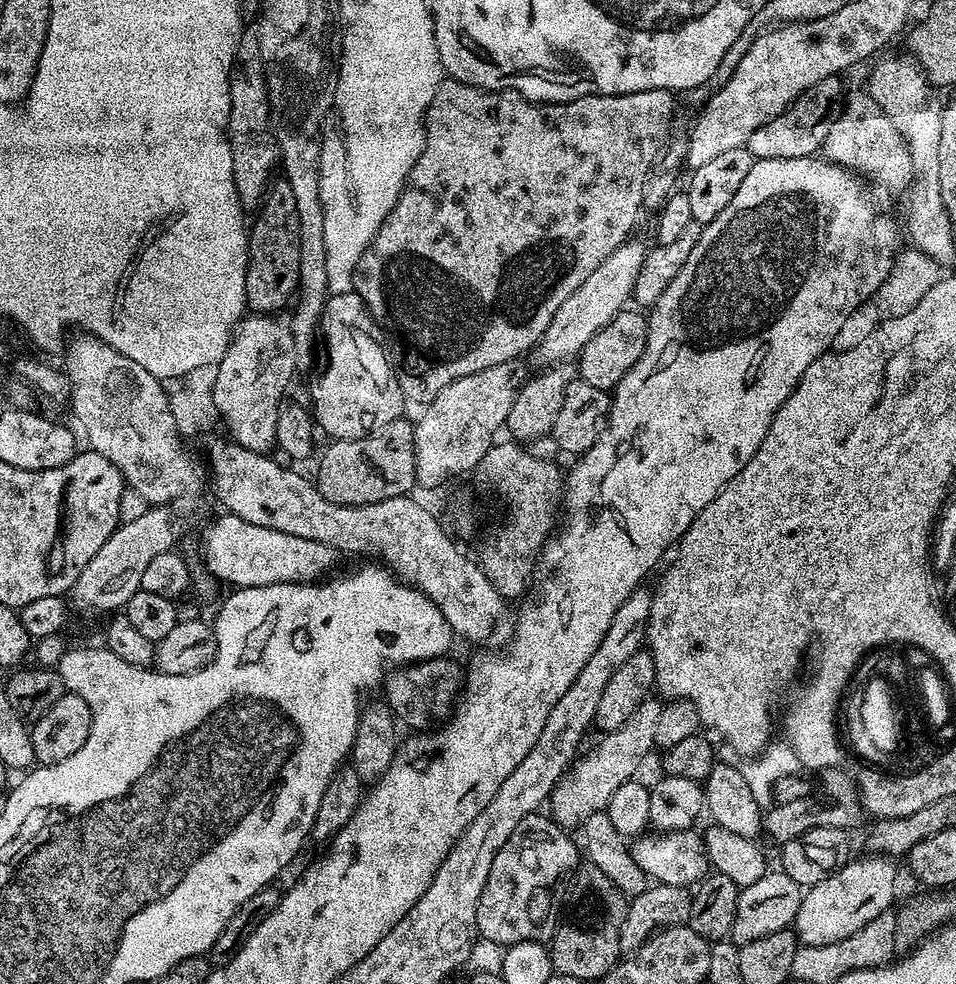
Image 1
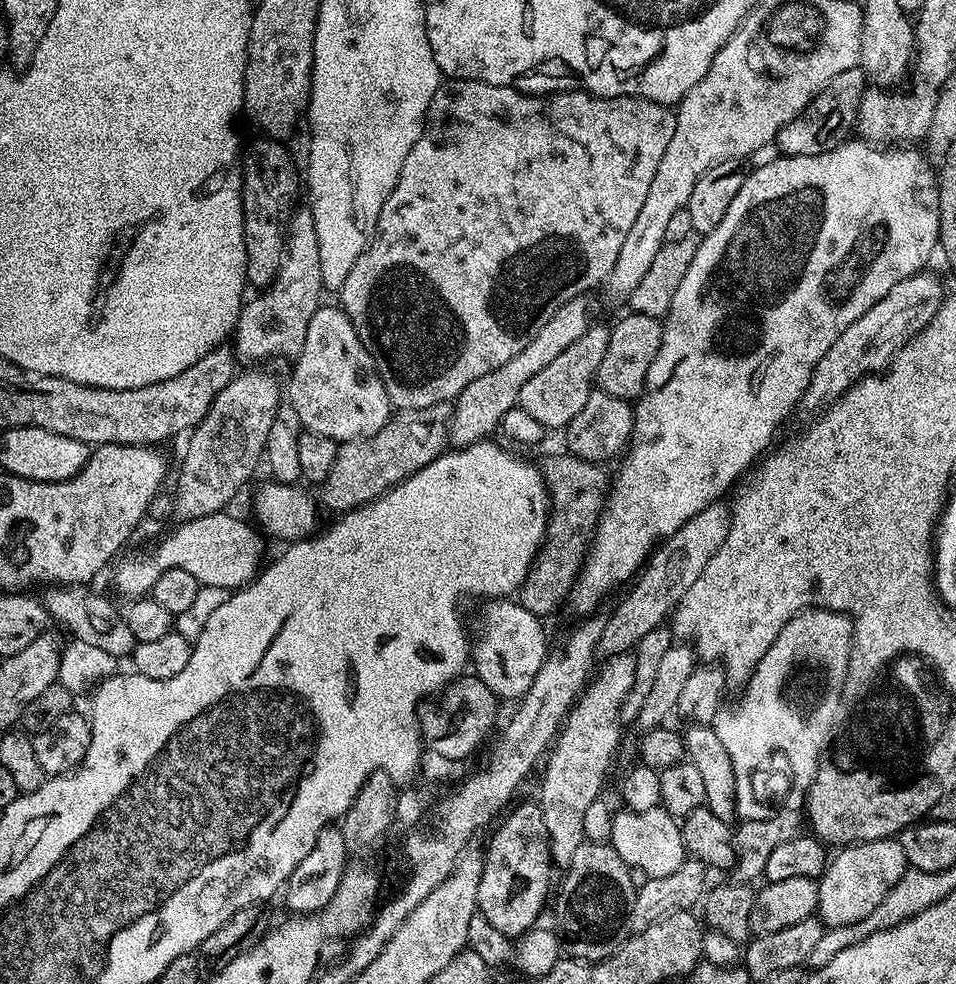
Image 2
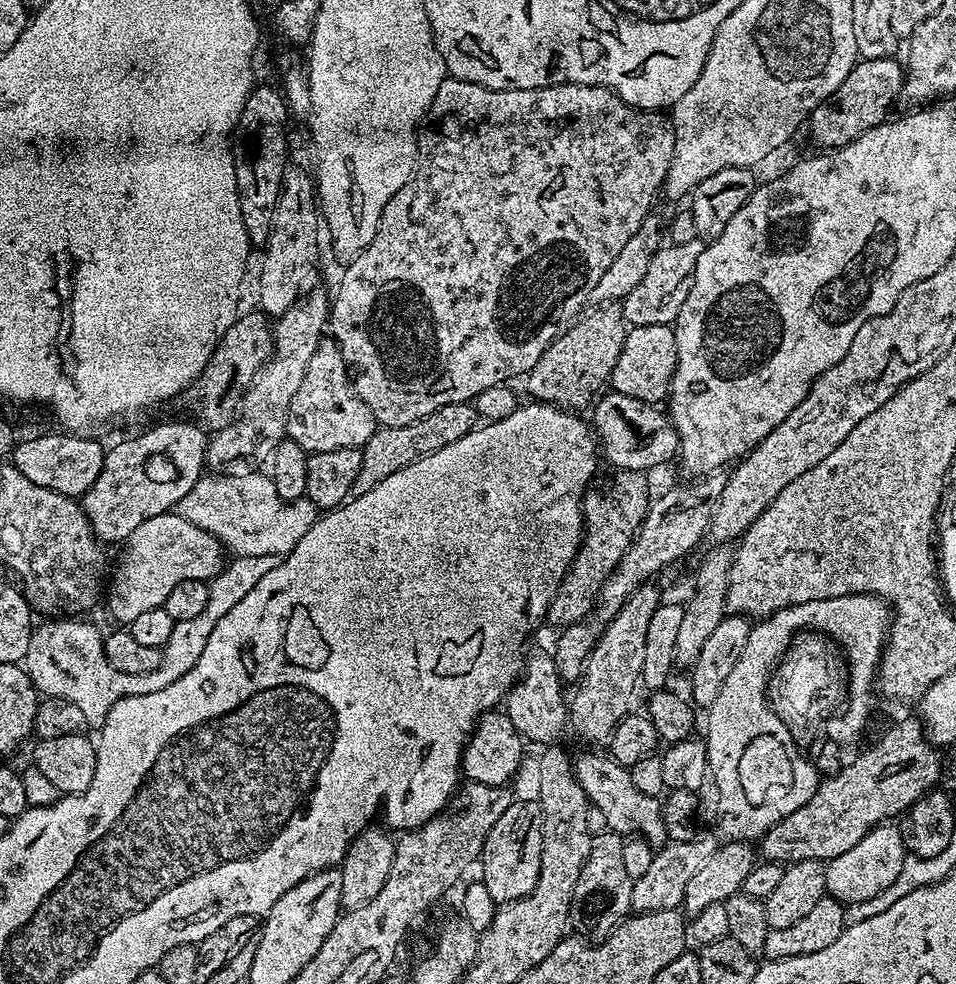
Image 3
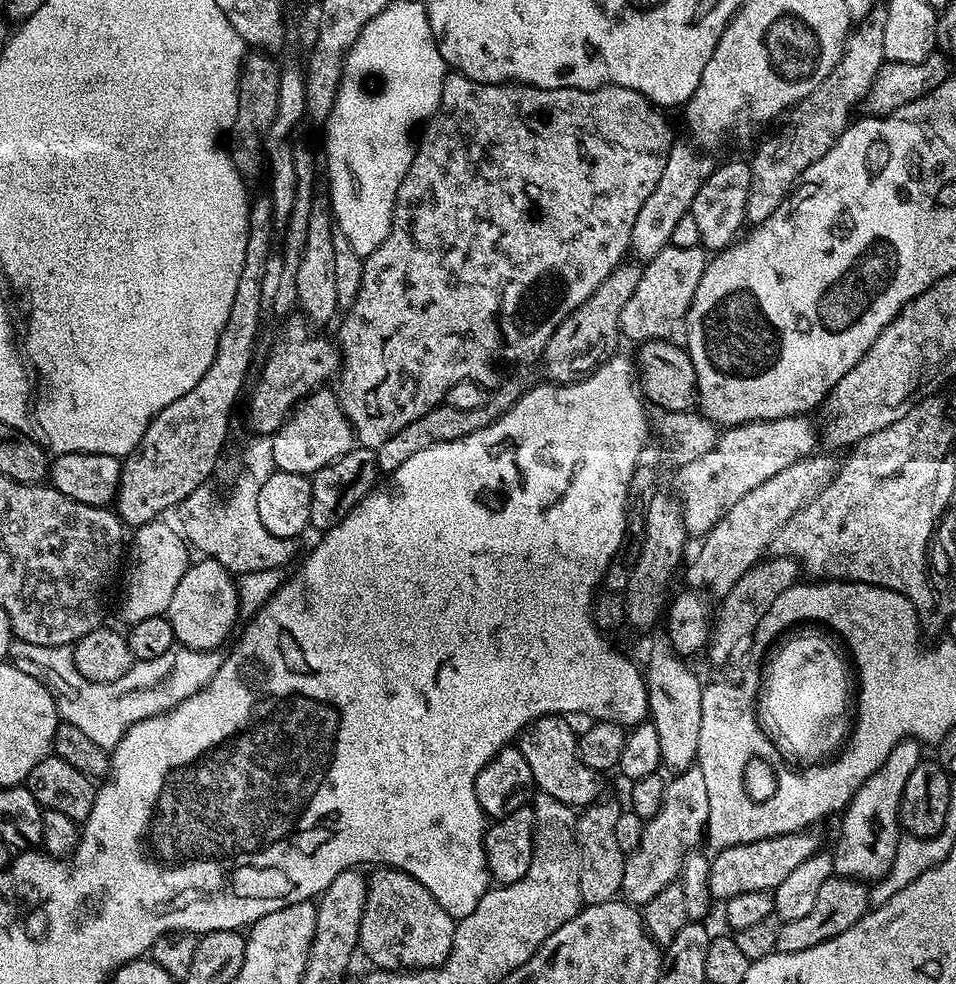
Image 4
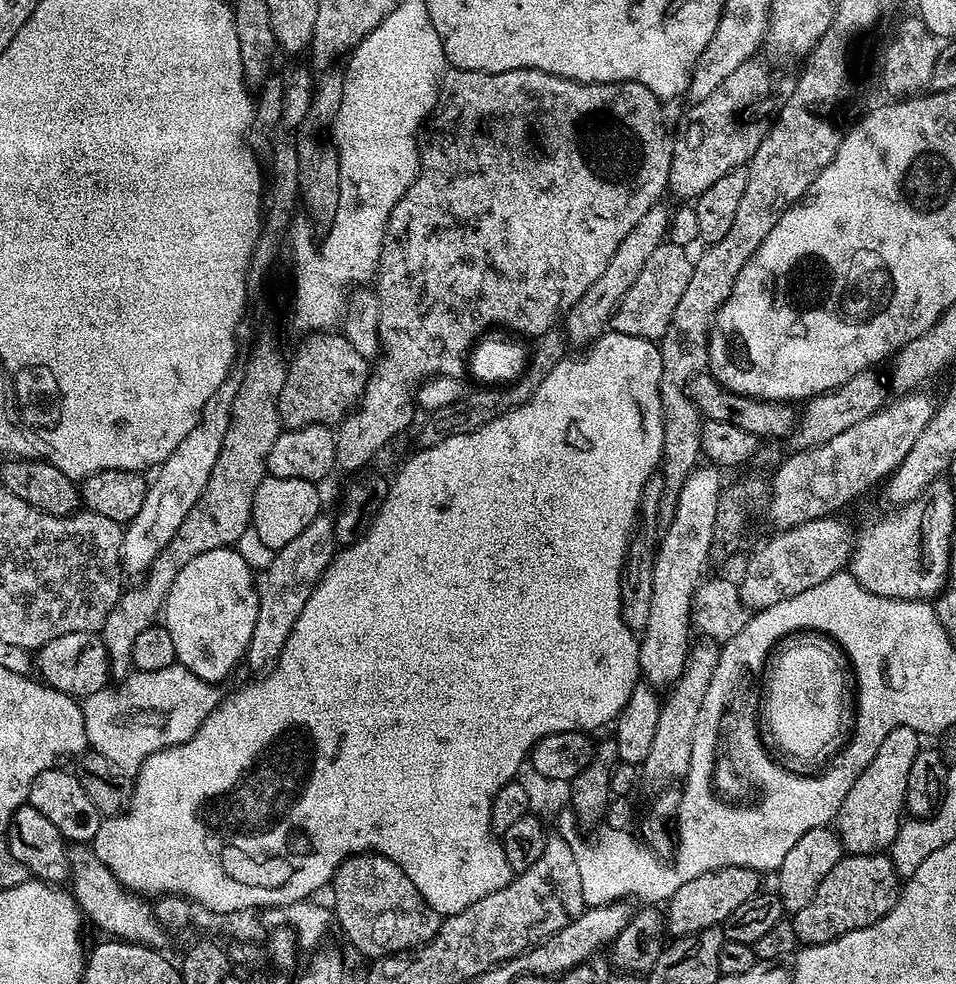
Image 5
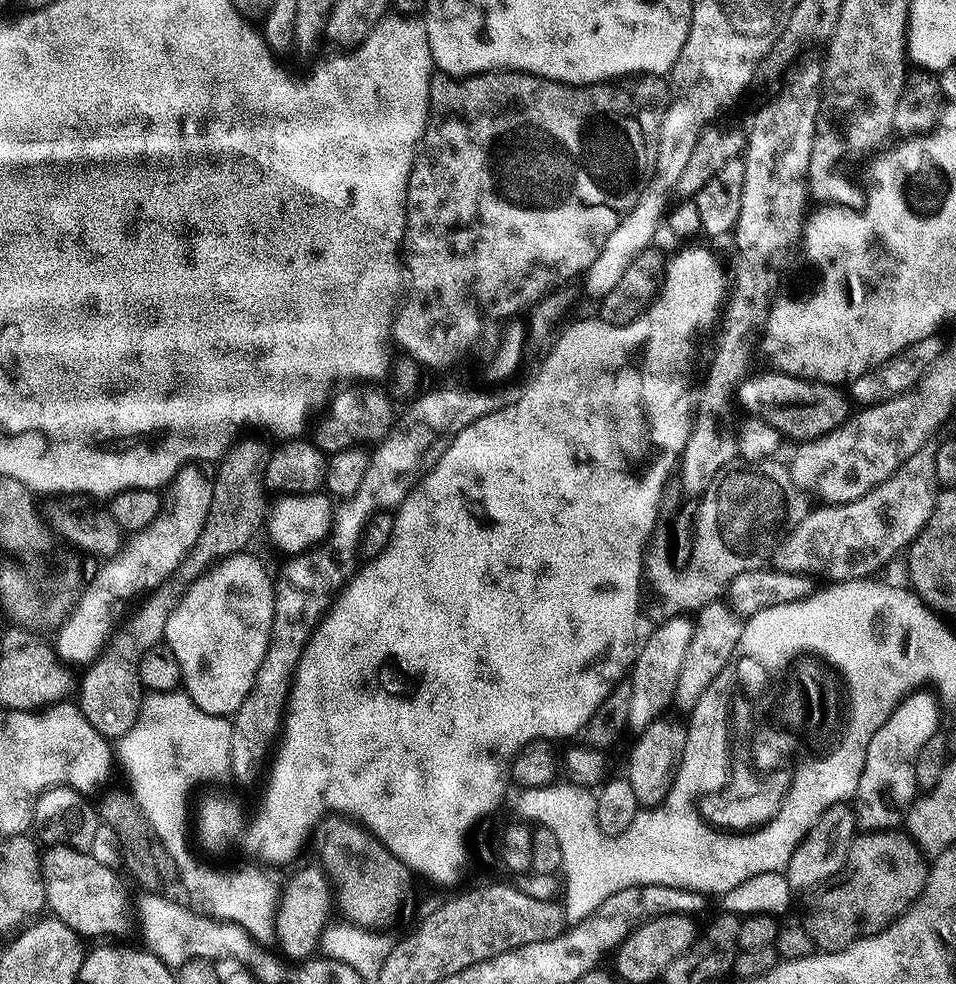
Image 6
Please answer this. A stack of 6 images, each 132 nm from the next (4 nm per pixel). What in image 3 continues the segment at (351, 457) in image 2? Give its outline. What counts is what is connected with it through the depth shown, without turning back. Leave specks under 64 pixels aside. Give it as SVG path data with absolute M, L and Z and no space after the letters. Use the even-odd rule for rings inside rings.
M467 403L438 406L438 410L406 426L377 427L376 433L364 443L362 464L357 477L354 478L351 495L361 496L366 494L366 490L374 490L374 486L378 486L378 482L383 482L385 478L390 478L390 474L398 474L398 470L410 466L414 461L450 446L450 442L458 442L458 438L470 434L477 424L476 409L471 403Z

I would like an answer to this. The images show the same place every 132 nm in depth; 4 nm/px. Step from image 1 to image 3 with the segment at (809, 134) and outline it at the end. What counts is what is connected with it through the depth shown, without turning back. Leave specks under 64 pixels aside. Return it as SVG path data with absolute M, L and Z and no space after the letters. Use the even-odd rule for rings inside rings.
M887 56L873 60L861 59L846 74L842 86L830 94L822 103L811 112L806 120L806 132L812 135L812 140L820 150L835 150L845 148L871 128L885 123L889 119L888 111L892 103L901 99L904 91L905 69L899 59Z

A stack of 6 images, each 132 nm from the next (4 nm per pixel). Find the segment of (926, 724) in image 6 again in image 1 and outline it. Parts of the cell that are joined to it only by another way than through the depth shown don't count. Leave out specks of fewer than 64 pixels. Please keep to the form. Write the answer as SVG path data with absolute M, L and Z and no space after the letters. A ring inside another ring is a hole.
M875 854L865 855L865 860L849 859L836 872L825 880L817 880L801 895L798 914L794 921L797 941L803 946L826 946L830 942L838 942L842 938L850 938L850 934L858 934L866 922L878 918L878 914L889 911L893 907L892 899L896 896L896 868L891 859Z

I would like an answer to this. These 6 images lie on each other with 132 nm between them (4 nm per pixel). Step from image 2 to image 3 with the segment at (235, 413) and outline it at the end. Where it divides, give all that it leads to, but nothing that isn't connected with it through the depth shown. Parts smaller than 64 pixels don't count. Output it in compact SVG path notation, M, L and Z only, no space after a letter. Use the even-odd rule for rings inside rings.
M311 288L275 321L272 355L254 374L251 386L239 401L240 413L236 420L230 421L221 432L211 433L206 464L213 473L239 473L241 470L255 469L256 463L259 460L267 461L280 440L285 439L290 402L294 402L294 394L298 394L298 386L302 386L302 378L306 378L306 366L310 366L310 358L314 358L328 328L329 293L324 293L320 288Z

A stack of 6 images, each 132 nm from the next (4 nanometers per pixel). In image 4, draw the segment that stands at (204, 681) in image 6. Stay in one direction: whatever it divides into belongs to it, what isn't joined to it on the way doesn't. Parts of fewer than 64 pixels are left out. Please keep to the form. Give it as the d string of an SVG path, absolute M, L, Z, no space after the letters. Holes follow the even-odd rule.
M200 558L196 564L189 563L186 574L182 574L182 582L178 582L178 590L174 590L174 598L170 598L167 610L170 626L174 626L176 644L192 648L195 652L212 652L232 632L236 624L236 616L241 615L240 599L236 589L236 580L218 561Z

